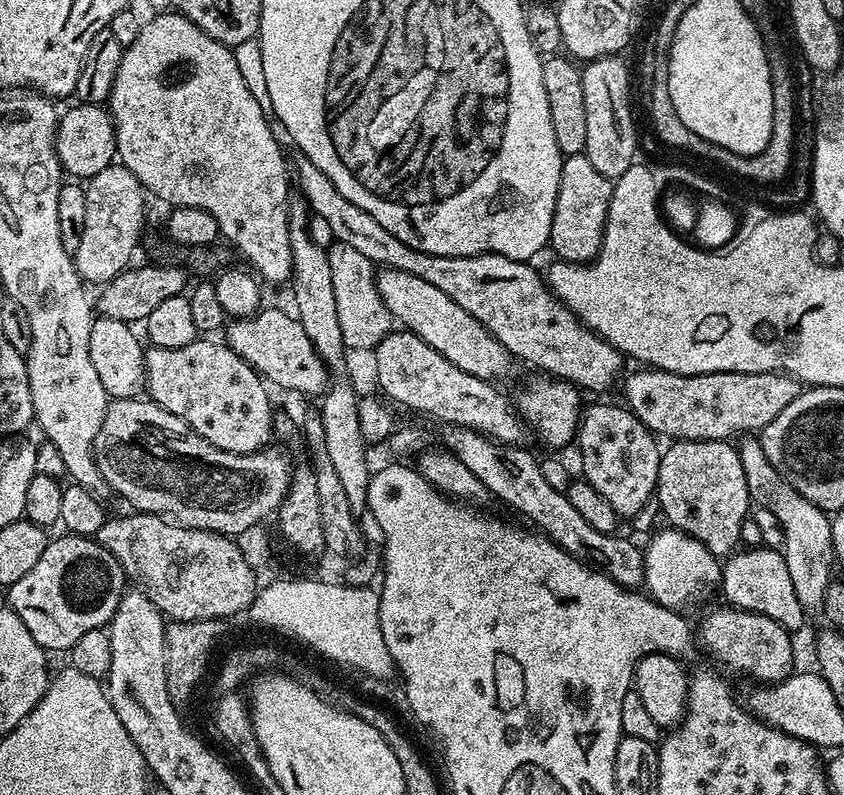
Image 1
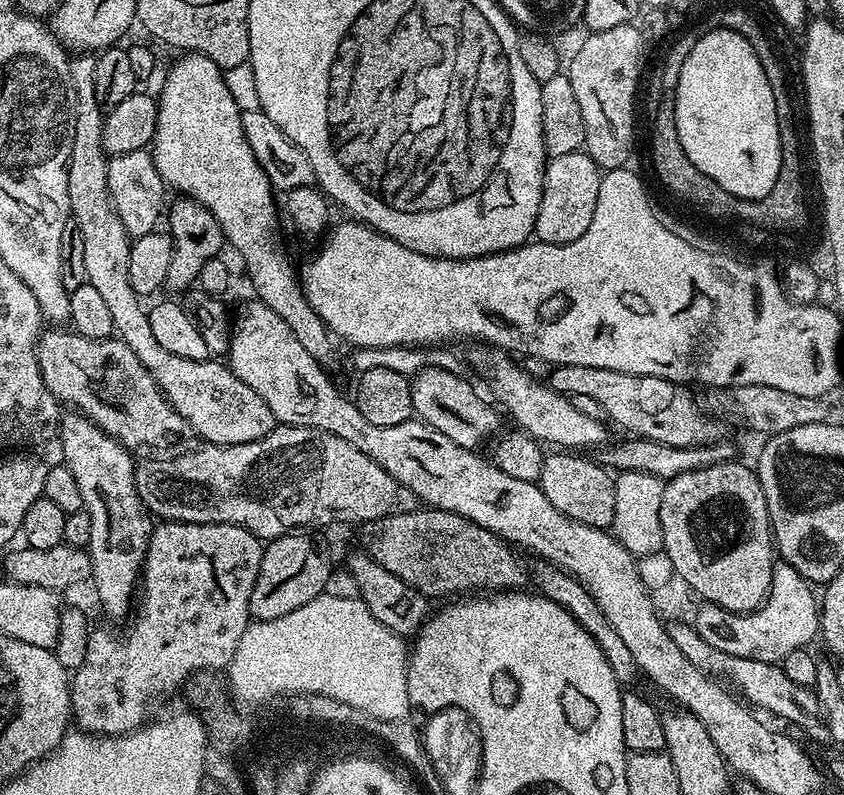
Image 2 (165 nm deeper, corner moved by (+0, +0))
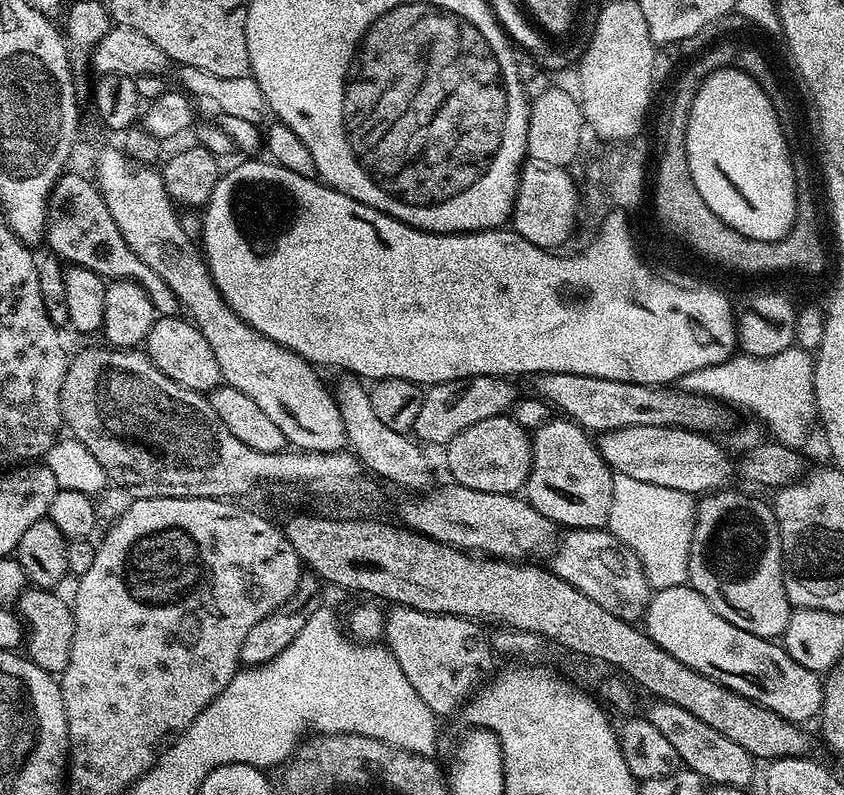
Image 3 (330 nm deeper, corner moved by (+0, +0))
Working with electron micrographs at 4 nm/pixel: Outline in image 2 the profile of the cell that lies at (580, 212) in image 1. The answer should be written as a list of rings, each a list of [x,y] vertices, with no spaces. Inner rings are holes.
[[[587,151],[574,154],[558,154],[544,165],[544,189],[538,206],[535,239],[541,244],[569,244],[574,238],[582,238],[594,218],[594,206],[598,202],[598,186],[602,169],[589,158]]]

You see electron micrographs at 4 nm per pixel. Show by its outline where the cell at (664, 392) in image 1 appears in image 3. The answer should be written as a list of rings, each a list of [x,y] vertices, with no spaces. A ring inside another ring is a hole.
[[[467,376],[464,380],[431,385],[424,393],[422,410],[416,419],[415,439],[425,445],[447,446],[467,427],[507,413],[518,399],[518,392],[512,384],[515,383],[511,379],[502,376]]]

